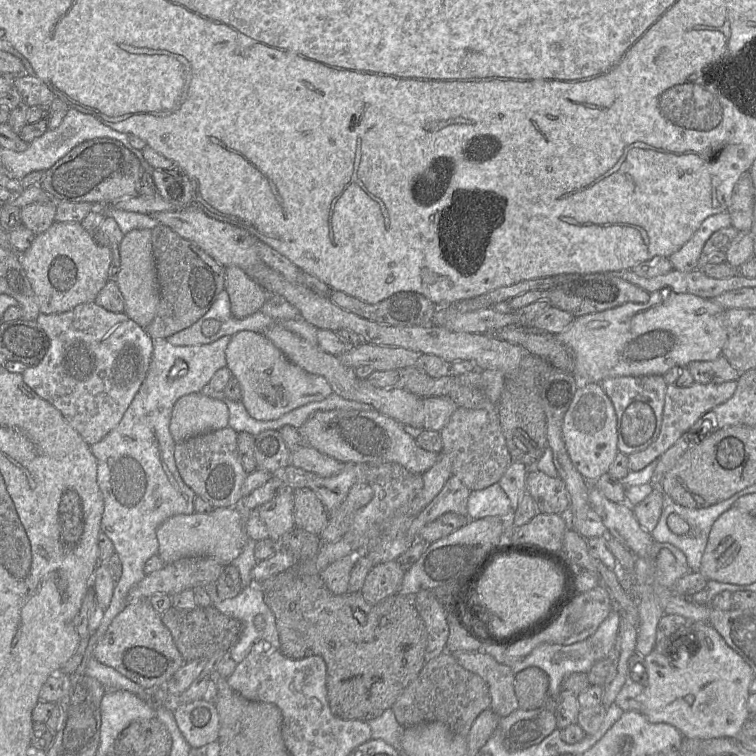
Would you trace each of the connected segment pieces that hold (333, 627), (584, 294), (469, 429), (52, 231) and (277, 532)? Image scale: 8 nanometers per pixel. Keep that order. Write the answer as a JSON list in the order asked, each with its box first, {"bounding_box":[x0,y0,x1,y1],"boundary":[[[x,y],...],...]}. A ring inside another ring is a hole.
[{"bounding_box":[264,568,427,721],"boundary":[[[293,568],[264,581],[264,601],[275,616],[279,650],[287,658],[321,656],[327,667],[327,697],[331,712],[344,720],[370,721],[392,708],[425,662],[427,629],[416,607],[405,595],[391,595],[372,605],[360,592],[333,594],[320,574],[297,575]]]},{"bounding_box":[548,272,650,318],"boundary":[[[609,272],[583,275],[575,280],[560,283],[548,291],[551,306],[569,312],[575,318],[612,309],[628,302],[647,303],[650,298],[650,293],[644,289]]]},{"bounding_box":[439,406,513,491],"boundary":[[[498,406],[494,412],[458,407],[439,433],[443,443],[442,453],[451,459],[452,475],[457,476],[470,491],[499,483],[513,462],[500,426]]]},{"bounding_box":[21,222,111,313],"boundary":[[[54,222],[46,231],[35,235],[31,246],[21,255],[21,263],[37,297],[41,313],[63,313],[75,306],[94,302],[100,290],[109,280],[111,250],[94,240],[93,234],[78,222]]]},{"bounding_box":[255,487,295,541],"boundary":[[[285,487],[273,499],[255,508],[268,530],[268,538],[279,541],[295,527],[293,518],[294,496],[292,489]]]}]

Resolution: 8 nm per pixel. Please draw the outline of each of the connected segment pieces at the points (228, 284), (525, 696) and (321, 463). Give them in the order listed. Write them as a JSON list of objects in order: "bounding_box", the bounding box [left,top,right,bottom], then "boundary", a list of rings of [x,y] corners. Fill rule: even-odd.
[{"bounding_box":[225,266,274,319],"boundary":[[[237,266],[225,268],[225,290],[229,294],[231,313],[239,319],[259,311],[268,294],[274,294],[265,291],[257,281]]]},{"bounding_box":[514,667,556,713],"boundary":[[[528,667],[515,675],[514,688],[519,708],[534,710],[553,708],[555,713],[556,699],[548,694],[549,679],[540,668]]]},{"bounding_box":[290,443,347,477],"boundary":[[[303,443],[291,451],[290,464],[321,477],[331,477],[347,465]]]}]

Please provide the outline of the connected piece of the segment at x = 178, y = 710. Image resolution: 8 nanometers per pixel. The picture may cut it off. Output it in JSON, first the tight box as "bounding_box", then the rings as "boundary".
{"bounding_box":[175,699,220,750],"boundary":[[[199,699],[175,706],[175,721],[193,750],[219,739],[220,720],[215,704]]]}

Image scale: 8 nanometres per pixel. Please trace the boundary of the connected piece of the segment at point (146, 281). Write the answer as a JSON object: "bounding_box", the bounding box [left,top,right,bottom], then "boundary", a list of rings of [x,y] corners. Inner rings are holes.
{"bounding_box":[115,229,160,329],"boundary":[[[133,229],[119,243],[120,268],[115,281],[124,298],[124,312],[146,329],[152,322],[160,301],[160,289],[152,247],[151,229]]]}

